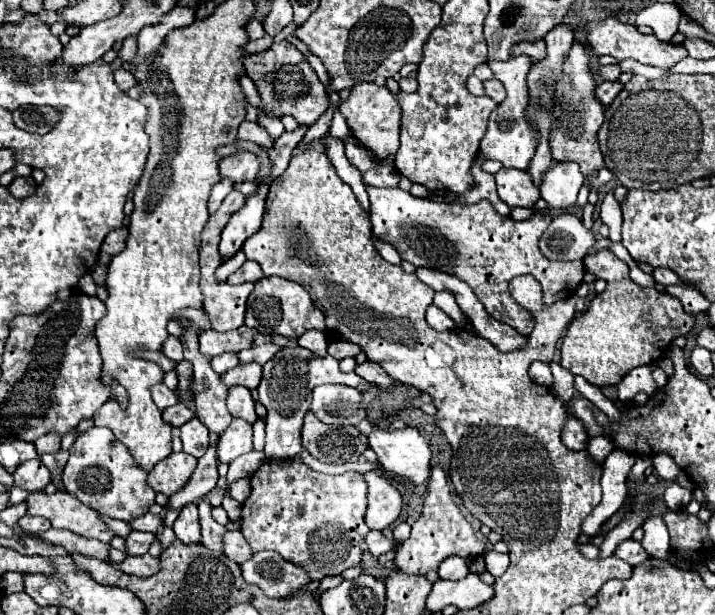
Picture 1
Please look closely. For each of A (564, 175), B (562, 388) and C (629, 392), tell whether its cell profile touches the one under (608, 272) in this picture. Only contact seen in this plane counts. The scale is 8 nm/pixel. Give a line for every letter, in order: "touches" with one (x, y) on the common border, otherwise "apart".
A: apart
B: touches (565, 368)
C: touches (632, 369)

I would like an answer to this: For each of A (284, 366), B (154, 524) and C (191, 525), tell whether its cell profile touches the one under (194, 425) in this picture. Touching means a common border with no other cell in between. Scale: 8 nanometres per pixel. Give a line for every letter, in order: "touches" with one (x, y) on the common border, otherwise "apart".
A: apart
B: apart
C: apart

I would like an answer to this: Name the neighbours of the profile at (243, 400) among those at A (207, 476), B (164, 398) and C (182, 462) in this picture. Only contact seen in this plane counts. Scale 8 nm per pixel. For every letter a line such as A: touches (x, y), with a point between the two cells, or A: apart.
A: apart
B: apart
C: apart

